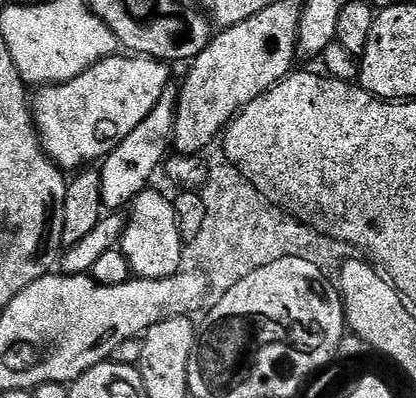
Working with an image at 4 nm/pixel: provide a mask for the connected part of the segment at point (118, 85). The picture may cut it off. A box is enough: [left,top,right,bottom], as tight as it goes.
[31,54,171,170]

